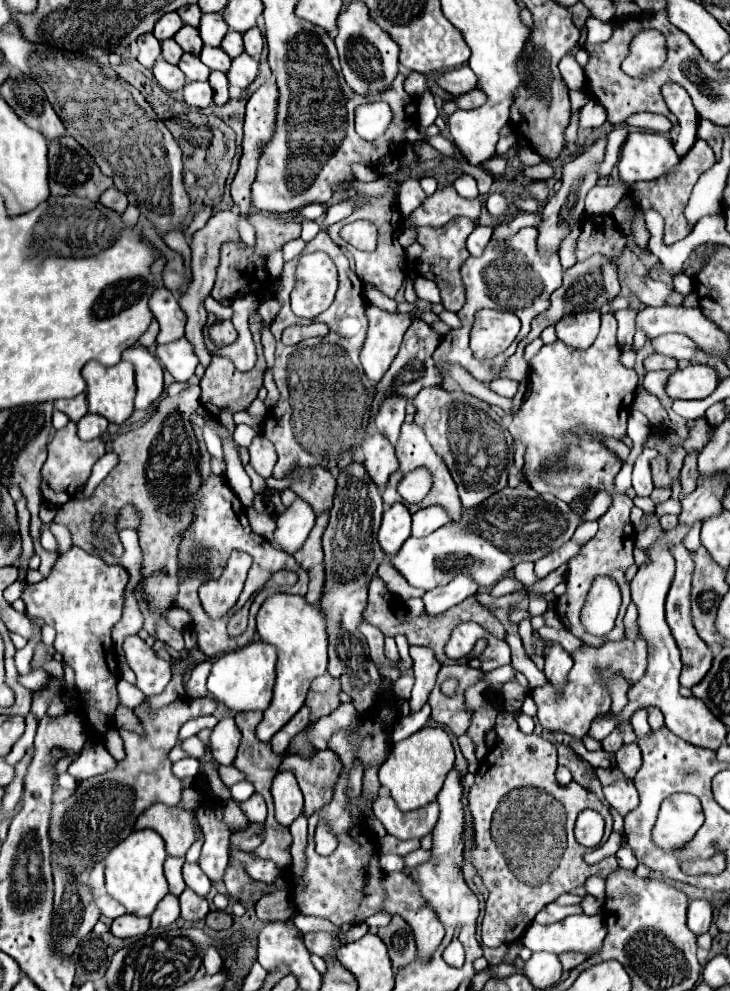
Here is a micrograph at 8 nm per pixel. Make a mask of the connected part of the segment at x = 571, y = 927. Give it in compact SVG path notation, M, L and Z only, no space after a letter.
M600 914L588 916L568 916L556 924L540 926L532 922L522 936L522 944L532 952L586 952L594 954L600 950L600 944L606 936L604 918Z

